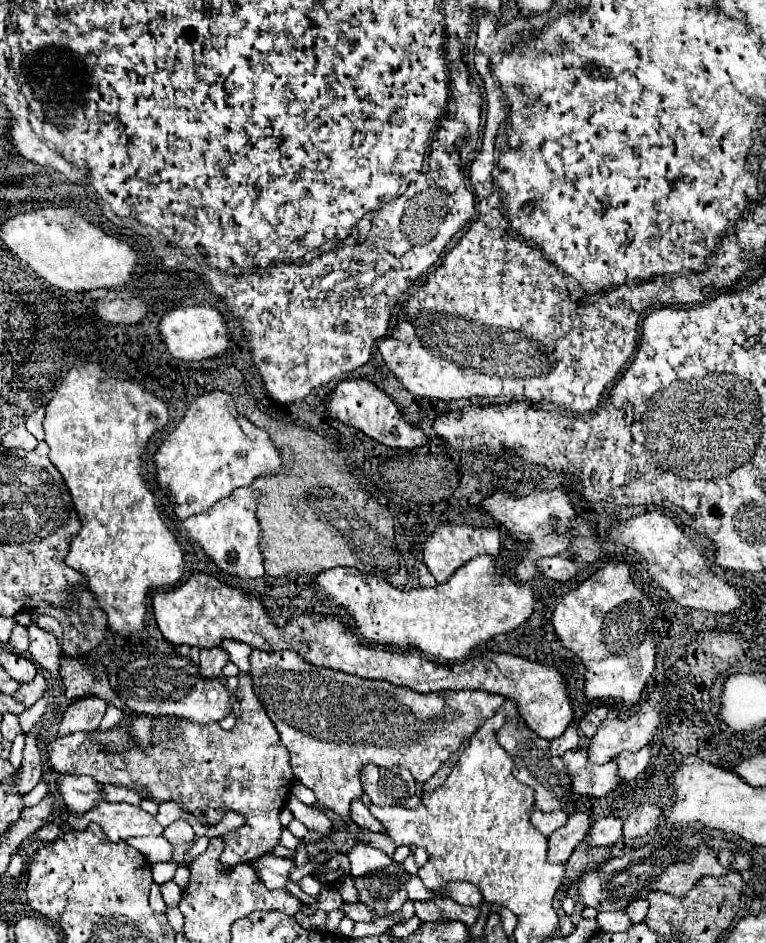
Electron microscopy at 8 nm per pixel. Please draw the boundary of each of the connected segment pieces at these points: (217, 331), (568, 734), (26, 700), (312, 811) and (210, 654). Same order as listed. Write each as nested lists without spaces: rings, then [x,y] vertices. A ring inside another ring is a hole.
[[[185,306],[173,308],[159,320],[159,334],[169,354],[177,360],[203,360],[221,356],[229,346],[229,332],[221,314],[211,306]]]
[[[569,726],[559,738],[551,740],[551,754],[561,756],[567,750],[577,750],[579,748],[579,734],[575,726]]]
[[[39,670],[37,676],[35,676],[35,680],[29,682],[29,684],[21,684],[19,692],[17,692],[13,698],[15,698],[17,702],[25,704],[25,708],[31,708],[31,706],[45,694],[45,690],[47,690],[47,678],[45,678],[45,674]]]
[[[289,796],[289,800],[287,800],[287,808],[293,812],[293,816],[297,818],[297,820],[301,820],[309,830],[315,830],[315,832],[319,832],[319,834],[323,834],[323,836],[327,836],[331,830],[333,830],[333,822],[331,822],[331,818],[329,816],[325,816],[325,812],[323,810],[317,810],[317,808],[313,808],[313,806],[307,806],[307,804],[303,804],[297,796]]]
[[[209,648],[201,650],[201,664],[199,674],[207,678],[217,678],[223,674],[223,666],[229,662],[229,654],[223,648]]]

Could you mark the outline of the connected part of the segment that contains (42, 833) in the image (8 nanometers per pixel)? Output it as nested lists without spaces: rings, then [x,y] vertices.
[[[49,822],[49,824],[45,824],[45,826],[37,832],[37,836],[39,836],[41,840],[53,842],[53,840],[59,836],[59,832],[61,832],[61,828],[59,828],[55,822]]]

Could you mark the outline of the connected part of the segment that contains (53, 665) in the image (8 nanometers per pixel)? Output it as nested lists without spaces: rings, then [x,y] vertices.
[[[31,622],[27,626],[27,634],[29,634],[29,656],[33,658],[33,662],[37,666],[41,666],[43,670],[47,670],[53,678],[59,676],[59,658],[61,658],[61,646],[57,642],[57,638],[39,628],[35,622]]]

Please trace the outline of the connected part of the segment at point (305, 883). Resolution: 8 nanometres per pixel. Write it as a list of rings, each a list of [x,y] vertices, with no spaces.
[[[305,876],[305,878],[301,878],[297,886],[299,886],[305,894],[309,894],[309,896],[317,896],[317,894],[321,892],[321,882],[315,880],[313,876]]]

